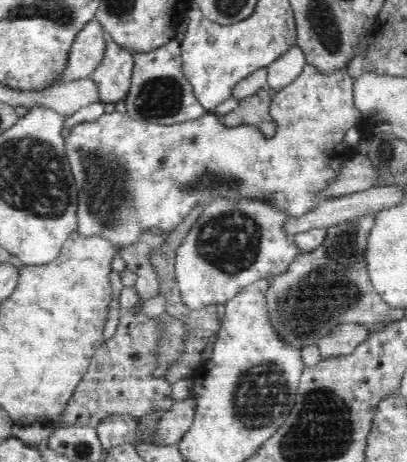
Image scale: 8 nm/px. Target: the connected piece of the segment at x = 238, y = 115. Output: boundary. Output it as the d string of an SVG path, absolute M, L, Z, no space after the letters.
M262 88L255 95L240 100L233 111L221 116L221 121L227 127L257 126L265 138L273 138L277 131L277 123L269 114L269 105L271 95Z

